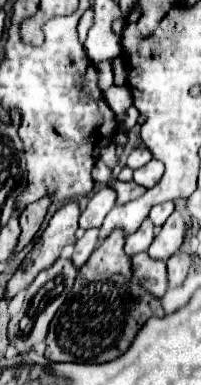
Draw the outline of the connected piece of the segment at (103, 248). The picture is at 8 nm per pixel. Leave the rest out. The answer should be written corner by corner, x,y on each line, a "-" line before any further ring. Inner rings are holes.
113,230
103,244
89,256
89,260
79,268
73,296
65,312
53,322
47,336
45,356
53,362
85,362
103,364
123,356
137,332
151,316
165,316
161,300
149,296
137,280
133,280
131,256
123,250
125,234

